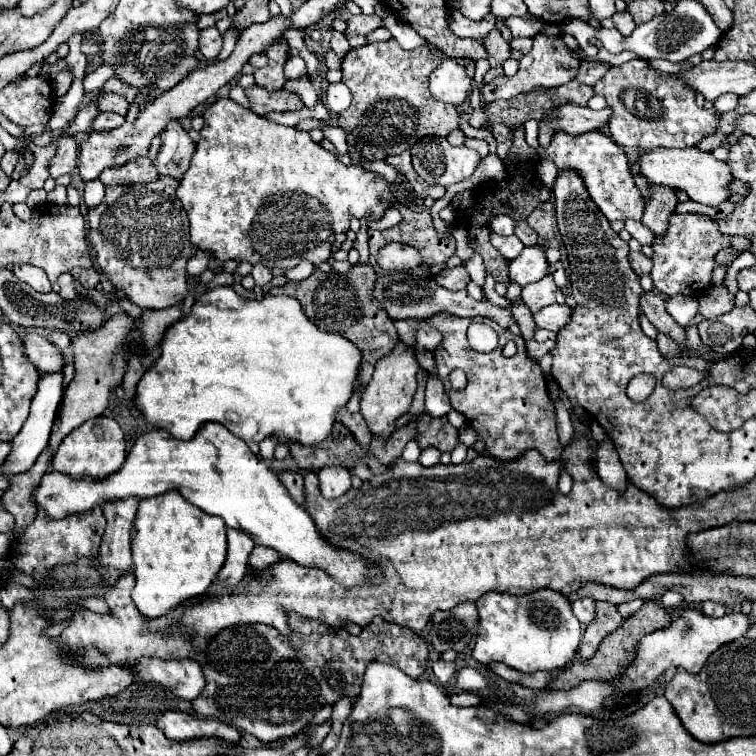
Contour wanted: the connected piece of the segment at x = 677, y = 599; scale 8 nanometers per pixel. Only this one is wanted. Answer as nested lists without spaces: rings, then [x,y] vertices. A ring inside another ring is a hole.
[[[668,590],[661,596],[661,604],[665,608],[678,607],[683,604],[685,600],[681,598],[681,594],[677,594],[674,590]]]

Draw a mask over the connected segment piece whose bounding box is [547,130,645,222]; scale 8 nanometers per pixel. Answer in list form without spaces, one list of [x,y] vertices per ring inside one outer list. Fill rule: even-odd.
[[[593,130],[589,134],[579,136],[557,132],[551,138],[551,144],[547,146],[547,158],[557,164],[559,172],[577,170],[577,174],[581,174],[581,180],[585,182],[591,200],[597,204],[597,208],[605,214],[609,222],[643,216],[645,200],[641,198],[641,192],[633,182],[625,150],[601,130]]]

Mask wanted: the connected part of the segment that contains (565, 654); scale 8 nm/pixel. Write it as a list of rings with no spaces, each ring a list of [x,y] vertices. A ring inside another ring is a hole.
[[[537,590],[525,596],[489,592],[483,594],[475,604],[481,628],[471,658],[483,666],[503,662],[519,672],[529,674],[537,670],[559,670],[571,662],[583,638],[581,622],[571,612],[571,602],[553,590]]]

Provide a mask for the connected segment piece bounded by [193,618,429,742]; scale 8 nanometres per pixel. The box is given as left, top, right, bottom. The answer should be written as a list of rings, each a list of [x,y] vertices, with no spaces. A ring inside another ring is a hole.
[[[303,618],[297,620],[293,622],[299,624],[299,628],[295,628],[293,624],[295,632],[289,636],[283,636],[275,628],[263,624],[241,624],[219,632],[209,642],[205,654],[207,664],[203,666],[203,674],[207,686],[201,692],[201,696],[193,702],[195,712],[199,712],[205,718],[217,718],[229,726],[245,730],[261,742],[273,742],[277,738],[299,734],[313,720],[317,710],[325,704],[335,704],[343,696],[357,698],[365,666],[371,660],[397,666],[411,678],[419,678],[427,668],[429,646],[425,638],[421,638],[407,626],[385,622],[383,618],[373,618],[373,622],[365,626],[359,636],[351,636],[347,630],[327,632],[325,624],[321,622],[311,622]]]

